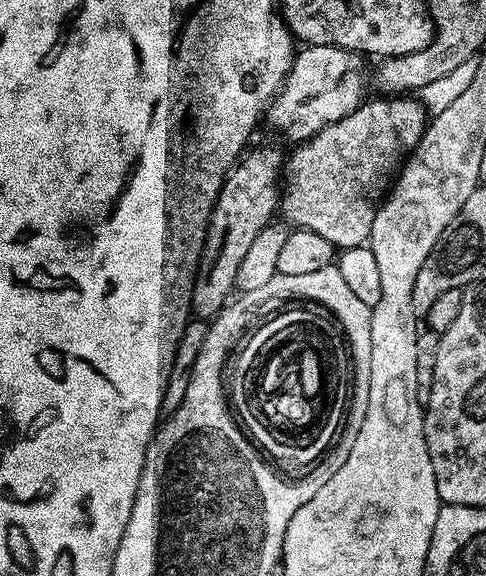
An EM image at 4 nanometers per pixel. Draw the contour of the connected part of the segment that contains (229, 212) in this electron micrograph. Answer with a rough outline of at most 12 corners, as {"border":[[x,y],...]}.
{"border":[[284,151],[231,167],[188,302],[213,320],[260,229],[280,211]]}

